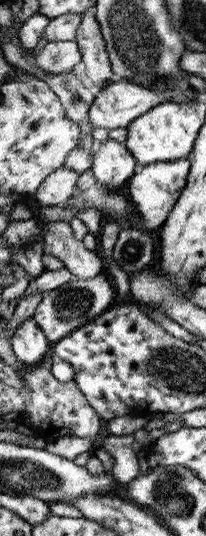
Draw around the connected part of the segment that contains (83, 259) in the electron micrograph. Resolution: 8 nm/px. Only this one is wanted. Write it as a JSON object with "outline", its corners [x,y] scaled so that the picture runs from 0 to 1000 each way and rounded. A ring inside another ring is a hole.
{"outline":[[[335,414],[218,422],[184,451],[209,457],[214,472],[296,483],[311,498],[374,522],[461,519],[515,506],[495,481],[422,466],[403,448],[359,444]]]}

